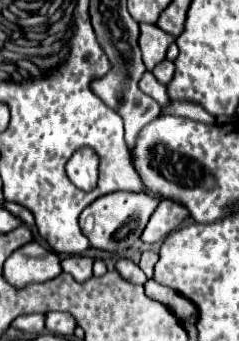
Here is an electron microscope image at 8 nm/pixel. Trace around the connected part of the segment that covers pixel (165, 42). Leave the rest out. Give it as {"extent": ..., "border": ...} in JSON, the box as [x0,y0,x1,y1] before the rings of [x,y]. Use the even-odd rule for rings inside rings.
{"extent":[139,25,175,71],"border":[[[141,25],[141,37],[139,37],[139,47],[143,51],[143,61],[147,65],[149,71],[153,71],[153,67],[165,59],[167,47],[175,41],[173,35],[167,35],[165,31],[161,31],[157,25]]]}

